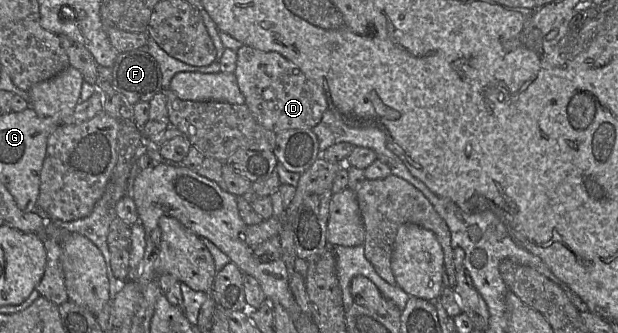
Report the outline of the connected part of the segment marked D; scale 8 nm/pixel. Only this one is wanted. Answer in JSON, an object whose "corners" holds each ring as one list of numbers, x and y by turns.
{"corners":[[248,45,237,50,237,62,234,75,240,91,245,97,245,105,258,124,275,133,290,129,312,129,322,119,328,109,326,96,322,89,308,79,292,62,277,52,263,52]]}

